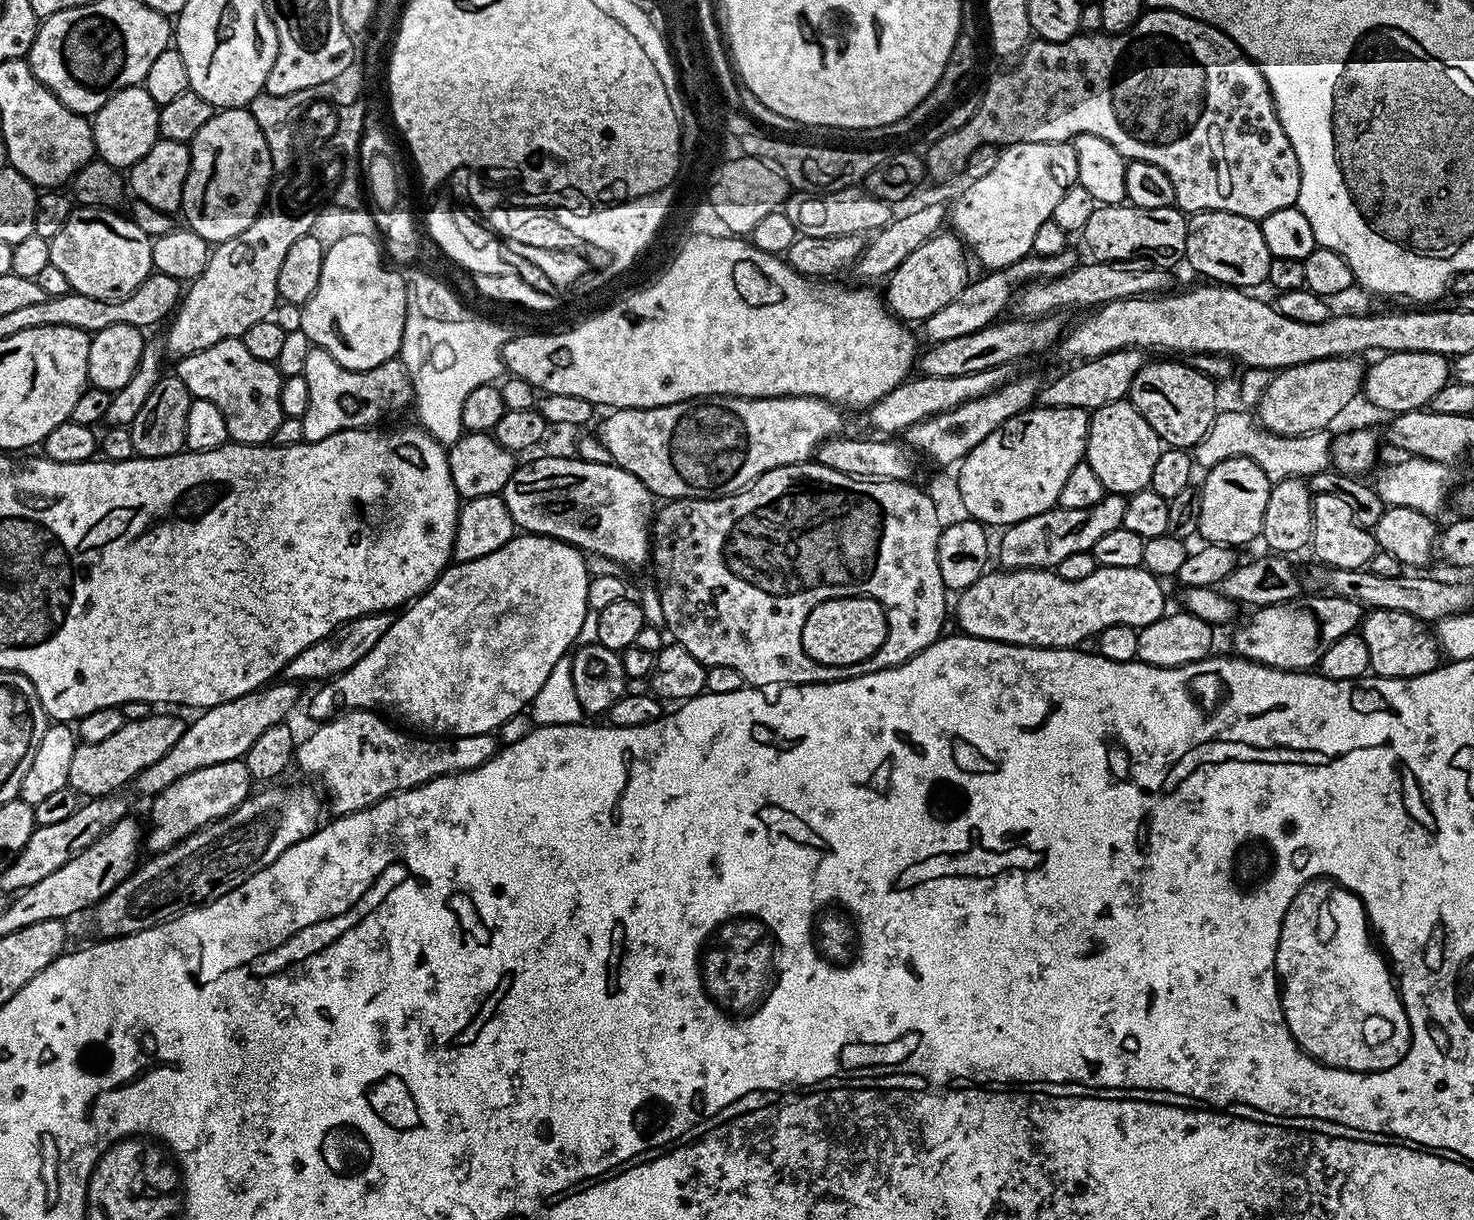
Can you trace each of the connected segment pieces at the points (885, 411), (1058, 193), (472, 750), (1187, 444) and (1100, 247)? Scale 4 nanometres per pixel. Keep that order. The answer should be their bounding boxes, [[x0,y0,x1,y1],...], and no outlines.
[[867,367,1009,434],[950,142,1078,270],[295,708,498,816],[1128,359,1218,450],[1082,204,1188,269]]

